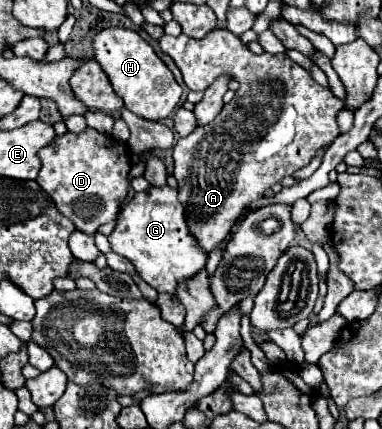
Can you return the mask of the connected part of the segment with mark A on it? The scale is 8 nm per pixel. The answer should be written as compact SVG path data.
M226 28L210 32L202 40L194 40L186 34L176 38L162 36L160 48L174 58L184 76L184 84L190 90L206 90L218 76L230 76L240 84L236 96L230 104L224 104L216 120L196 128L186 138L180 138L174 146L174 176L178 180L178 198L186 210L188 226L198 238L198 244L202 244L206 252L212 252L250 202L262 198L264 192L272 184L278 184L284 176L292 176L298 168L310 164L310 160L316 158L322 148L328 148L334 142L334 138L340 134L336 114L344 108L344 102L328 88L322 88L306 68L292 62L286 54L252 54L242 40Z

